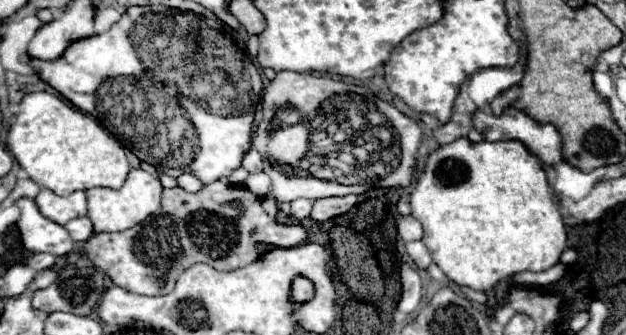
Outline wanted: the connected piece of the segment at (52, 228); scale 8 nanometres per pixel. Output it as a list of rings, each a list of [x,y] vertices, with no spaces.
[[[20,199],[16,205],[22,211],[22,217],[18,219],[18,229],[28,251],[46,251],[64,257],[74,249],[70,233],[62,225],[46,219],[32,199]]]

